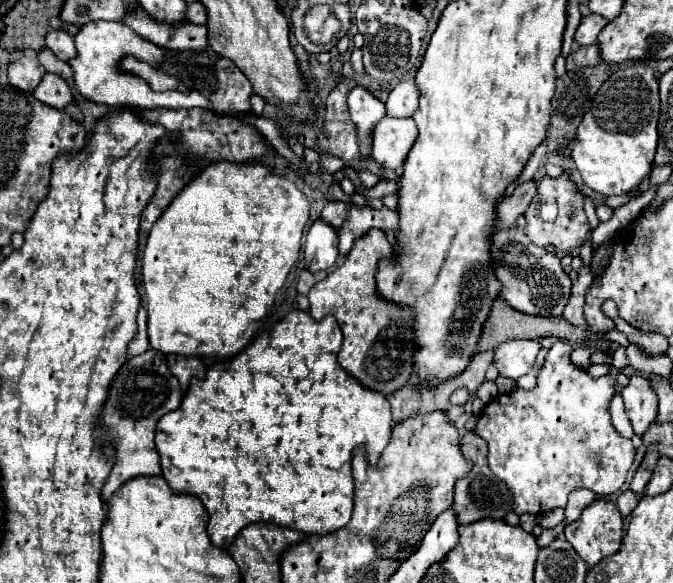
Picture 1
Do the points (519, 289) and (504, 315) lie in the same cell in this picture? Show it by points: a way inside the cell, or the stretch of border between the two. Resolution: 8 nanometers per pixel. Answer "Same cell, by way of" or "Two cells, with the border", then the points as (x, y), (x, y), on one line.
Two cells, with the border (500, 296), (500, 298), (505, 299), (505, 301), (509, 303), (511, 307), (513, 307), (513, 309), (526, 313), (527, 315), (548, 318), (563, 316)

